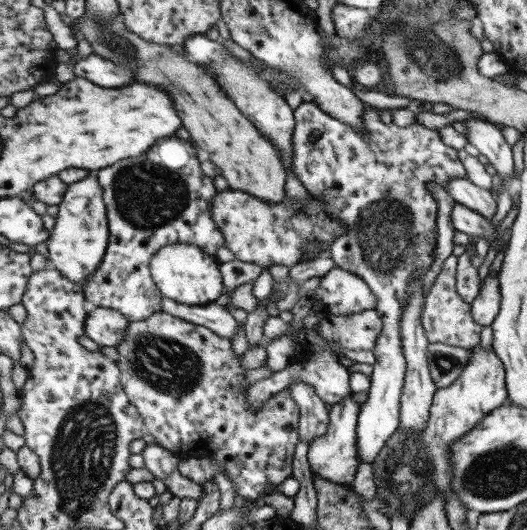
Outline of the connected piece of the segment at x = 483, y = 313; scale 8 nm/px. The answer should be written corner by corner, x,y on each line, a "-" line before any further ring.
498,276
485,278
479,297
472,303
473,320
481,326
492,326
499,314
499,280

